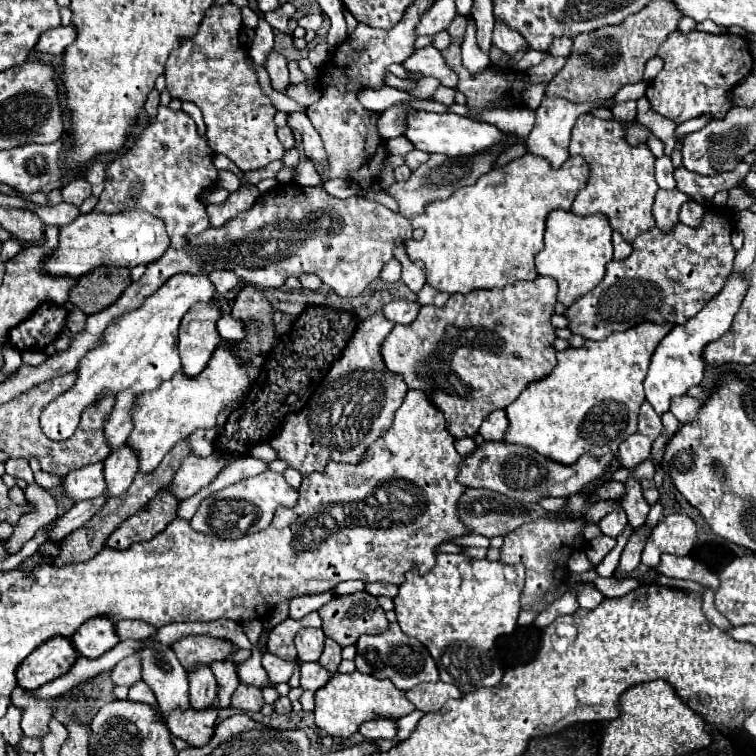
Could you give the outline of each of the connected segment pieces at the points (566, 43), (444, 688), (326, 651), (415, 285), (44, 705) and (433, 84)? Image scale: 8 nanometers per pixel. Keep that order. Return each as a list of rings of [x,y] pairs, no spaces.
[[[561,37],[561,39],[555,39],[555,45],[549,47],[549,53],[551,55],[559,55],[559,57],[569,57],[569,49],[571,49],[573,41],[567,39],[567,37]]]
[[[437,681],[437,683],[421,683],[407,691],[407,699],[423,713],[439,711],[449,699],[459,699],[461,691],[455,685]]]
[[[325,639],[325,647],[319,657],[319,665],[325,667],[329,673],[335,673],[339,663],[341,663],[341,647],[333,639]]]
[[[399,243],[397,247],[395,247],[395,257],[401,261],[401,265],[403,265],[403,273],[401,273],[401,279],[403,279],[403,283],[411,289],[411,291],[415,291],[417,293],[417,289],[421,289],[423,285],[425,285],[425,273],[423,273],[423,265],[421,265],[421,261],[411,261],[409,257],[407,257],[407,253],[405,253],[405,247]]]
[[[21,687],[13,689],[11,701],[23,709],[21,717],[21,729],[25,731],[27,737],[43,737],[49,733],[49,719],[53,715],[53,699],[47,701],[37,701],[31,695],[27,695]]]
[[[426,77],[417,81],[416,86],[407,91],[410,95],[417,97],[419,100],[428,99],[440,86],[438,79],[433,77]]]

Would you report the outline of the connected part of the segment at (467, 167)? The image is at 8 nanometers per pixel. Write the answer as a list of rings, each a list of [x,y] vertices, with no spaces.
[[[479,153],[475,157],[461,157],[461,159],[445,157],[445,155],[431,155],[431,159],[423,163],[419,169],[415,169],[407,181],[397,181],[385,191],[399,203],[399,213],[407,219],[413,219],[415,215],[423,213],[423,207],[427,207],[431,201],[447,199],[453,191],[465,185],[473,185],[483,173],[489,173],[497,155],[499,153]]]

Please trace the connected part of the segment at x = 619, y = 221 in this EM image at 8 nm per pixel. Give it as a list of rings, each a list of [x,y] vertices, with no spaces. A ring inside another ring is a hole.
[[[581,115],[573,127],[569,153],[583,157],[589,167],[587,187],[579,191],[573,201],[571,211],[575,215],[607,215],[611,227],[617,229],[627,243],[653,229],[653,201],[659,185],[655,181],[655,157],[647,145],[631,147],[625,141],[625,131],[619,121],[603,121],[593,115]]]

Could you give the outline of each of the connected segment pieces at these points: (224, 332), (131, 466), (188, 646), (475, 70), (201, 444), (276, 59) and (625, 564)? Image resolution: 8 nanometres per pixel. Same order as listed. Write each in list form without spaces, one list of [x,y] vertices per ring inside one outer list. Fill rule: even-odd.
[[[223,315],[217,321],[217,333],[221,335],[221,339],[227,339],[227,341],[237,341],[237,339],[245,337],[243,323],[237,321],[237,319],[233,319],[231,315]]]
[[[123,445],[121,449],[113,451],[105,459],[105,485],[107,485],[107,497],[119,497],[129,489],[133,483],[133,477],[137,473],[137,457],[133,457],[133,449]]]
[[[207,635],[185,637],[173,643],[171,647],[185,669],[191,669],[199,663],[209,665],[211,661],[223,661],[227,653],[231,651],[231,645],[227,641],[217,639],[217,637],[207,637]]]
[[[467,25],[461,51],[463,51],[463,65],[467,71],[471,71],[471,75],[479,75],[489,67],[489,57],[481,53],[475,41],[475,25]]]
[[[213,427],[213,429],[197,429],[189,435],[189,443],[191,443],[191,449],[195,455],[201,455],[201,457],[207,457],[213,453],[213,437],[217,437],[217,429],[219,427]]]
[[[275,49],[269,51],[267,59],[265,59],[265,65],[263,65],[271,77],[271,85],[277,89],[277,91],[283,91],[287,85],[289,85],[289,71],[287,71],[287,59],[277,53]]]
[[[641,527],[641,529],[637,529],[637,533],[633,533],[629,537],[629,543],[625,545],[625,549],[621,553],[621,559],[619,559],[619,565],[613,573],[615,579],[623,579],[623,575],[633,573],[641,565],[641,551],[645,547],[645,539],[649,537],[649,533],[651,533],[651,529]]]

